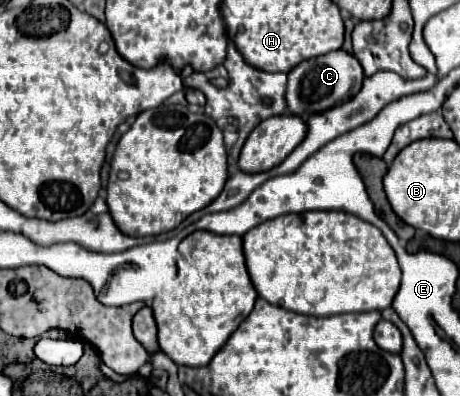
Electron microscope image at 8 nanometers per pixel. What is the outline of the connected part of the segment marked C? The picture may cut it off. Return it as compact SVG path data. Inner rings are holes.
M344 50L328 52L326 56L316 56L314 60L304 60L302 64L298 64L298 68L292 68L288 72L288 88L286 88L288 112L308 118L314 112L324 112L332 106L338 106L362 88L362 80L364 72L360 62Z

